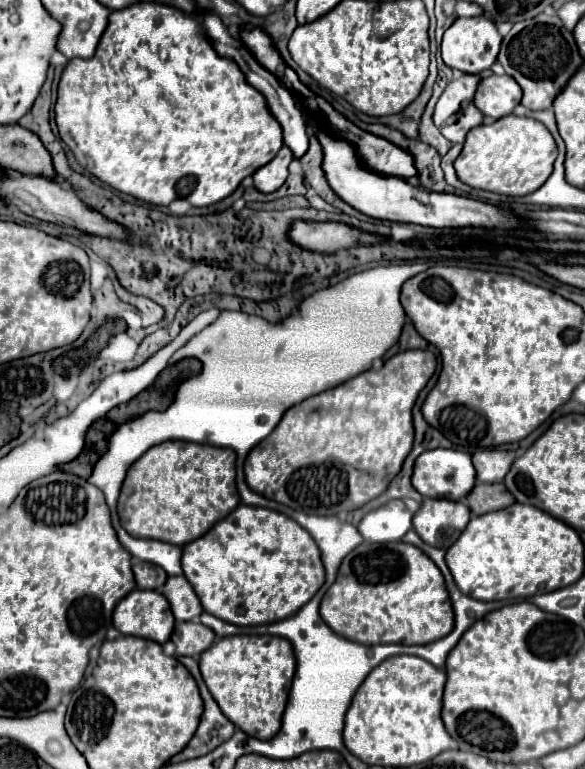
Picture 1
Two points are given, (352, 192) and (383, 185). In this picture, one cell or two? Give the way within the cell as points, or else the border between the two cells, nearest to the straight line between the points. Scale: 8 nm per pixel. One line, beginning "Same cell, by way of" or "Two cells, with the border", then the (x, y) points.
Same cell, by way of (367, 187)

